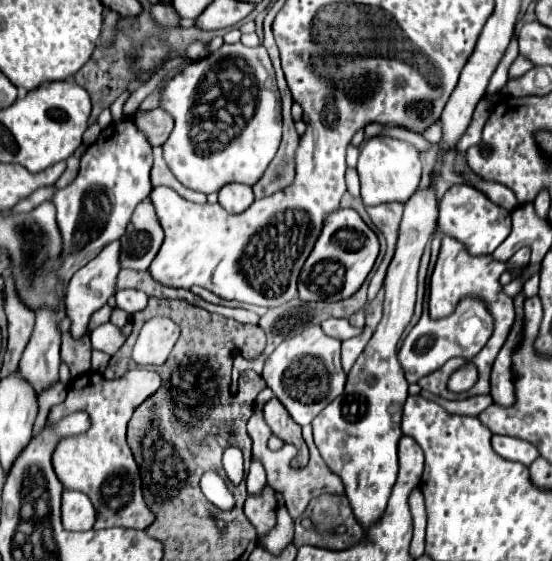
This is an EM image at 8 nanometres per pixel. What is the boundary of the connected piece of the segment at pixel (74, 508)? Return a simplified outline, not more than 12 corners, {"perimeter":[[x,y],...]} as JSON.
{"perimeter":[[63,491],[63,527],[89,531],[97,519],[85,493]]}

